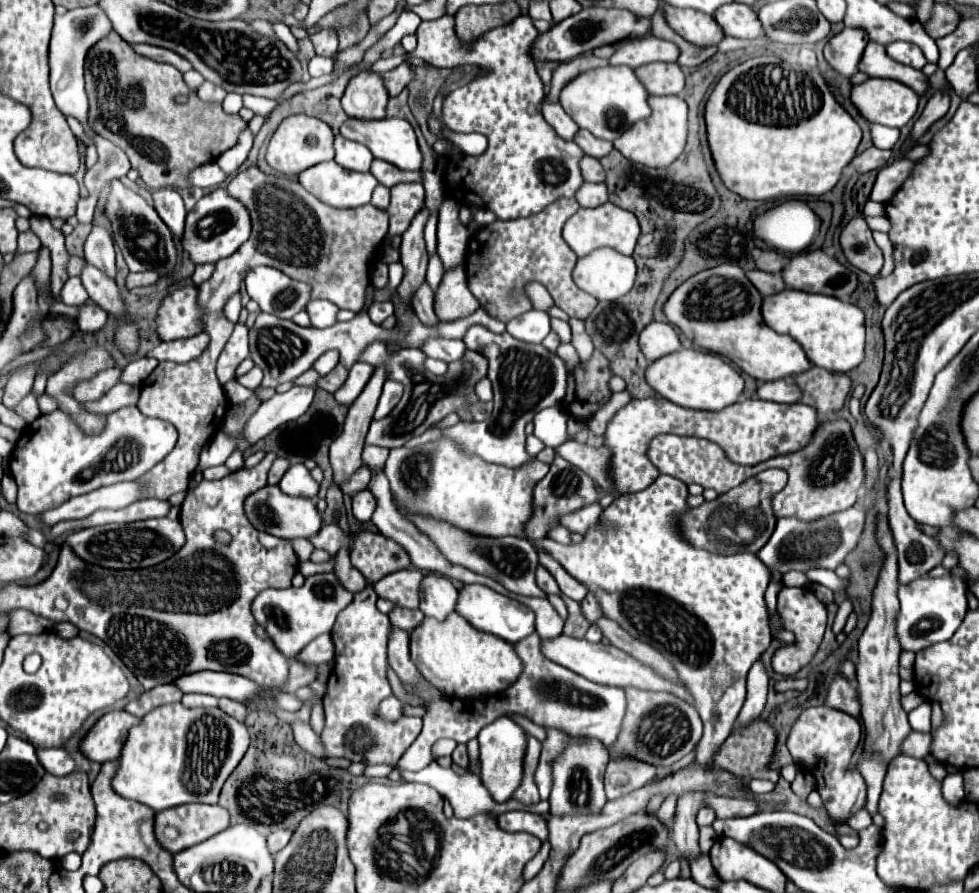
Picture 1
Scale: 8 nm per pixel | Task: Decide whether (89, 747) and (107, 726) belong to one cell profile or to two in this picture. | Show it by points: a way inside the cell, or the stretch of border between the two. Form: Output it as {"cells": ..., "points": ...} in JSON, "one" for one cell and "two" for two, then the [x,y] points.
{"cells":"one","points":[[100,735]]}

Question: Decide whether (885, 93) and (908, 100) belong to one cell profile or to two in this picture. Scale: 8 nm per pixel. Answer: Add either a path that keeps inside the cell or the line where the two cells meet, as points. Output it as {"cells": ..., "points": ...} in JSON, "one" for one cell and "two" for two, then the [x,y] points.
{"cells":"one","points":[[906,92]]}

